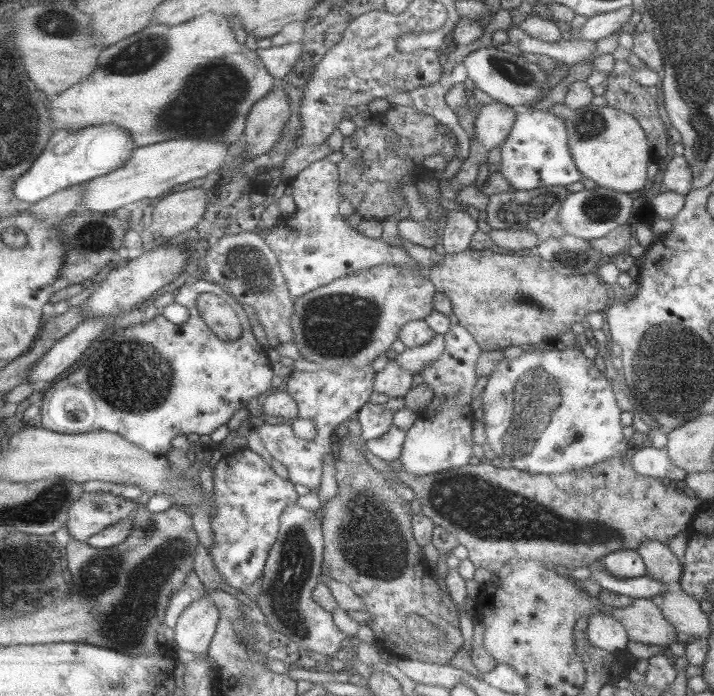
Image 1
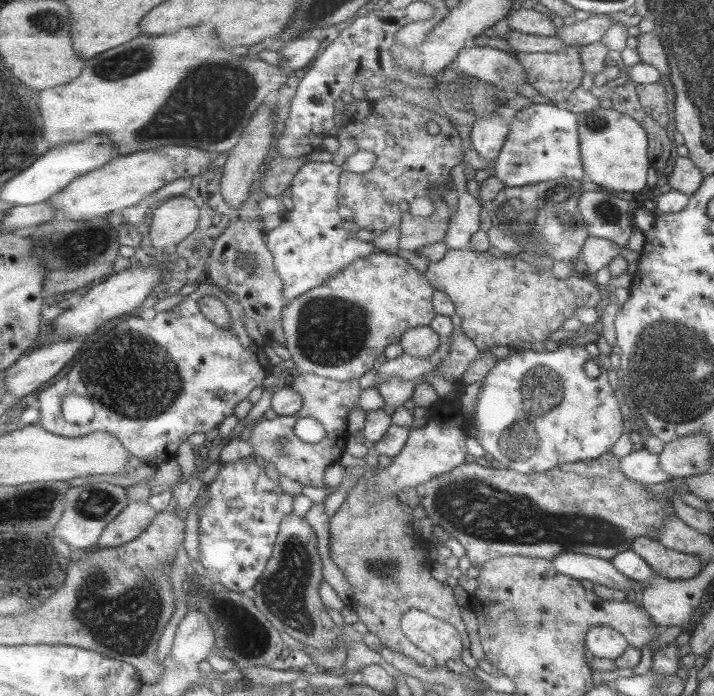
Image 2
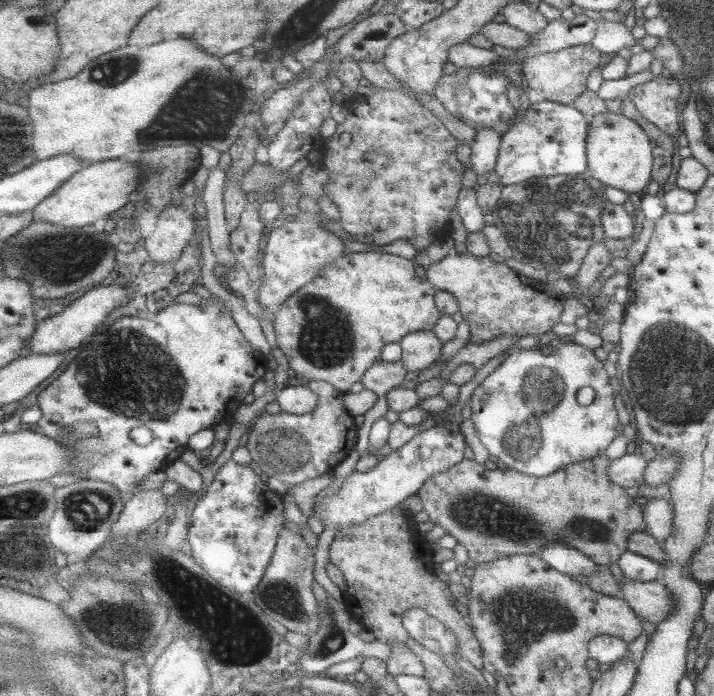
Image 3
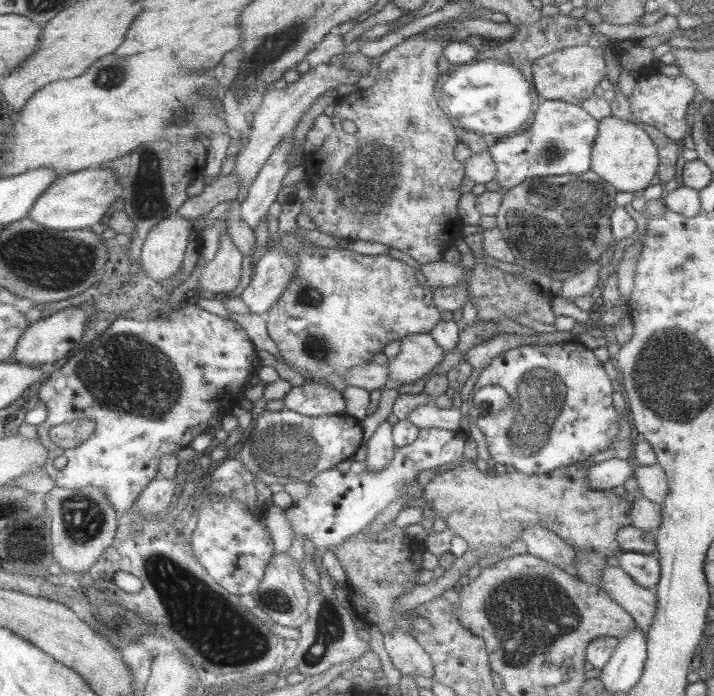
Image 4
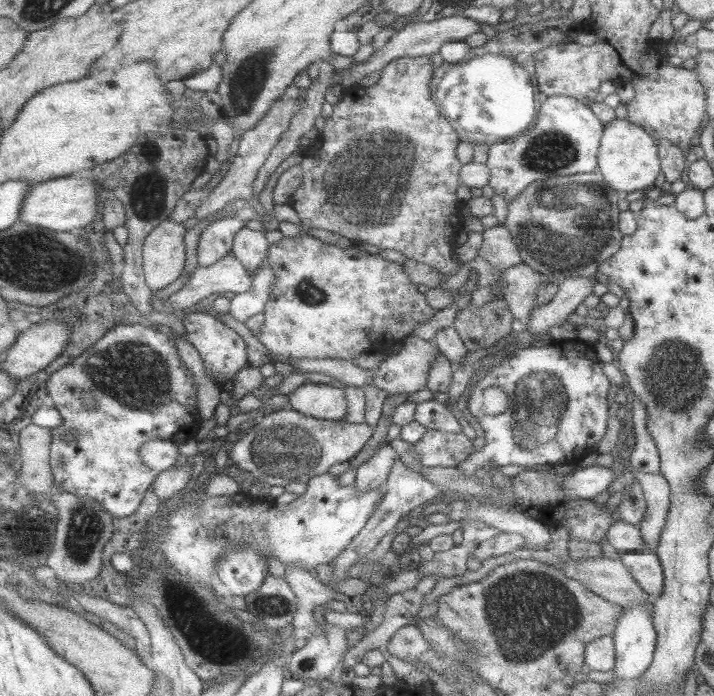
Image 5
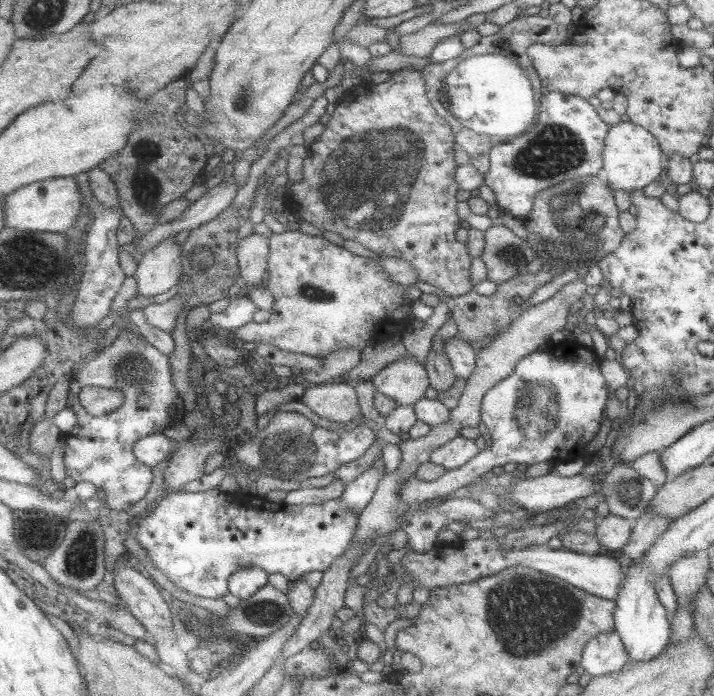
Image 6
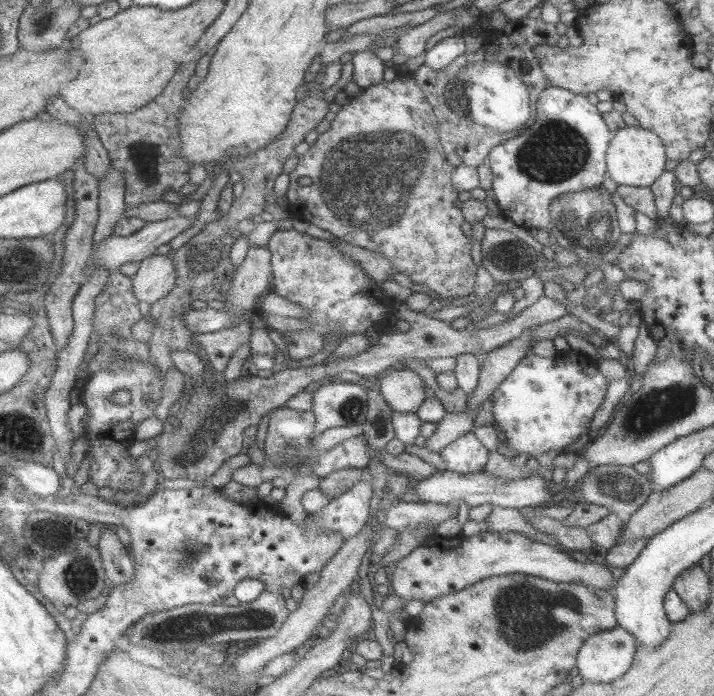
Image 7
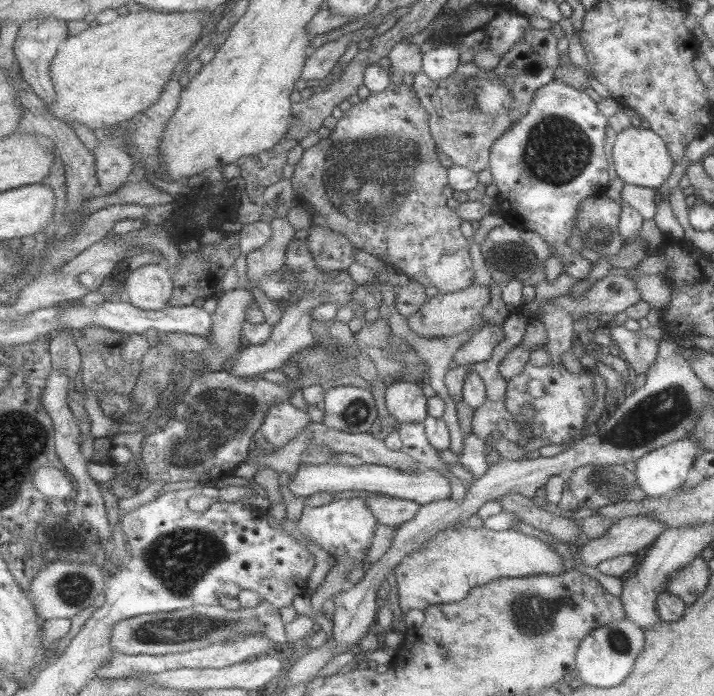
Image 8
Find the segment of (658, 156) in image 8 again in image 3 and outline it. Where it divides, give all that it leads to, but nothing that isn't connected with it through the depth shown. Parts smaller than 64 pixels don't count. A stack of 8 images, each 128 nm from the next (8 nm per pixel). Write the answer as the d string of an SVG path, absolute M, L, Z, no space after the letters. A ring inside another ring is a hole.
M610 111L602 112L602 114L594 114L594 116L586 116L588 121L588 138L586 138L586 156L587 156L587 170L590 170L590 174L601 184L610 186L612 188L618 188L618 190L624 190L629 192L630 196L638 198L638 196L645 193L646 188L652 180L652 147L650 139L646 134L646 131L634 120L628 118L622 113L616 114Z

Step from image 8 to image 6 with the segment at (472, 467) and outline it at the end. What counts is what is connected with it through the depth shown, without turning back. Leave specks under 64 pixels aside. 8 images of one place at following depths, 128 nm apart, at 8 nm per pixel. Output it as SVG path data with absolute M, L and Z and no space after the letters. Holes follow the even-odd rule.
M458 436L450 440L442 448L436 449L432 456L432 461L445 466L449 470L457 470L466 466L470 460L474 460L482 451L476 444L476 439Z

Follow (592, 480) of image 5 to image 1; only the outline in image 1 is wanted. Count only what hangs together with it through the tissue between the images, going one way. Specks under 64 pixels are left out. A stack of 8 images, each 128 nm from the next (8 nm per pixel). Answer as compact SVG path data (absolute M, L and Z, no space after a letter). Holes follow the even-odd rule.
M642 447L633 448L631 452L632 468L638 474L652 478L669 478L670 480L684 480L688 475L684 470L672 464L666 448Z

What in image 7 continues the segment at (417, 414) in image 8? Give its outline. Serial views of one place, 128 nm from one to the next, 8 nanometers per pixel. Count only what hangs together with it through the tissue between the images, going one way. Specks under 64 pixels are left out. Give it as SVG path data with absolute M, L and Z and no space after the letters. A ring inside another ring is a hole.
M398 365L389 372L383 374L380 379L382 393L388 400L388 403L394 408L395 412L418 413L428 399L428 384L426 384L424 378L422 378L418 372L415 372L407 366L401 368Z

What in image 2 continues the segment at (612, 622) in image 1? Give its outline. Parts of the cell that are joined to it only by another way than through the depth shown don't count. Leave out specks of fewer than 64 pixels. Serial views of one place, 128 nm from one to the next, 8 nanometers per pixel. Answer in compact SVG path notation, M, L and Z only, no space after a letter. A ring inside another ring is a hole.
M592 626L586 632L585 645L594 656L610 660L618 658L629 647L624 635L610 626Z

